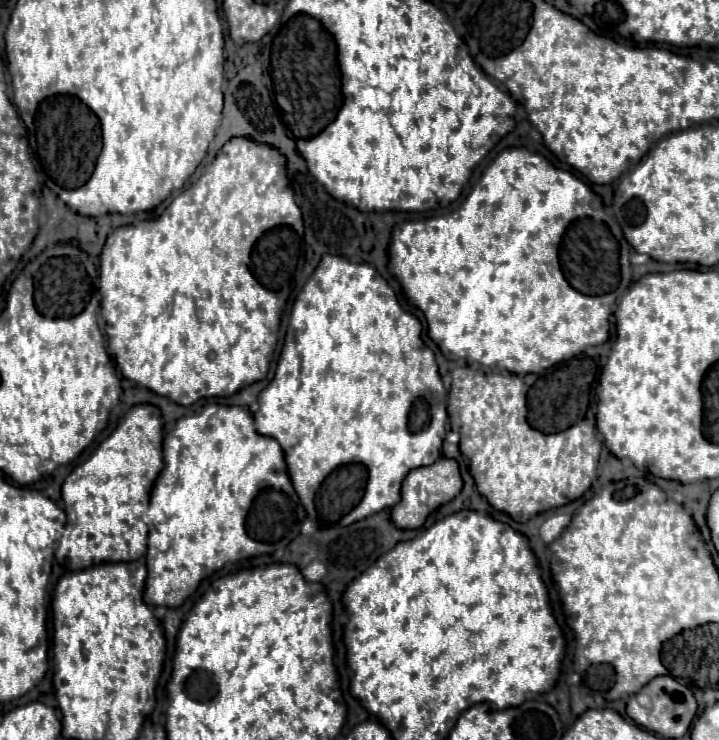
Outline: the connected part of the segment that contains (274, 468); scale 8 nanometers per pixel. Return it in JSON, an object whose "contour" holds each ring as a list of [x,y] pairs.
{"contour":[[[208,405],[204,407],[202,413],[192,415],[192,417],[182,417],[176,427],[172,429],[172,433],[166,435],[164,439],[164,469],[160,471],[154,489],[152,489],[152,497],[150,497],[150,507],[148,507],[148,519],[150,519],[150,535],[148,535],[148,551],[144,555],[144,563],[148,567],[148,577],[146,577],[146,589],[144,589],[144,603],[146,605],[154,605],[154,607],[178,607],[182,605],[182,601],[186,597],[190,597],[202,579],[210,577],[214,571],[220,571],[226,563],[234,563],[234,561],[242,561],[258,557],[258,555],[266,555],[266,553],[274,553],[276,549],[282,549],[290,543],[290,539],[298,533],[300,529],[300,521],[304,519],[304,511],[302,505],[290,485],[290,479],[286,475],[286,467],[284,467],[284,453],[280,449],[280,445],[274,445],[272,437],[262,437],[254,431],[254,421],[252,415],[242,409],[242,407],[222,407],[222,405]]]}

